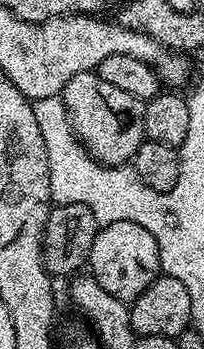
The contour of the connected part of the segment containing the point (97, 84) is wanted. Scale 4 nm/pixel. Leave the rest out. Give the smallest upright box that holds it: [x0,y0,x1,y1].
[61,71,145,167]

